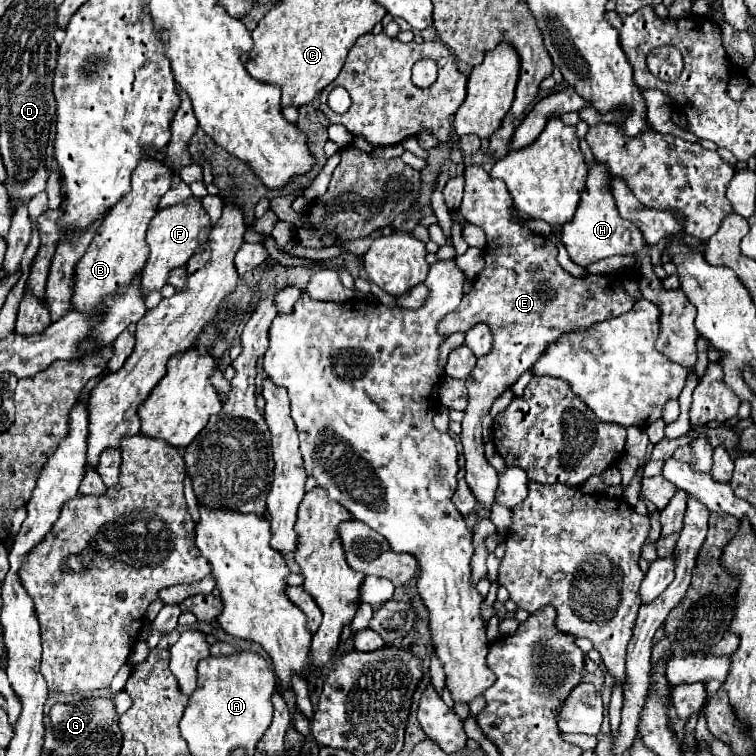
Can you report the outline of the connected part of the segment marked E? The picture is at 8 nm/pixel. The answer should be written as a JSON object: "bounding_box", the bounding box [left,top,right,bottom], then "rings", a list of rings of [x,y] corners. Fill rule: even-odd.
{"bounding_box":[439,164,635,508],"rings":[[[471,164],[465,168],[463,172],[465,176],[465,194],[463,194],[463,202],[459,206],[461,214],[475,226],[481,226],[487,234],[487,246],[485,246],[485,268],[477,274],[475,282],[473,282],[473,290],[471,294],[467,294],[463,298],[463,302],[459,304],[457,310],[453,310],[451,314],[447,314],[447,318],[443,318],[439,322],[439,334],[443,334],[445,338],[455,332],[466,333],[475,324],[485,322],[487,326],[491,326],[493,332],[493,348],[487,356],[479,358],[475,364],[475,370],[467,376],[467,390],[469,390],[469,404],[465,408],[465,418],[463,418],[463,430],[461,430],[461,444],[463,444],[463,456],[467,460],[465,464],[465,480],[471,488],[471,492],[475,494],[477,502],[483,508],[491,508],[491,504],[495,502],[495,490],[497,490],[497,470],[487,462],[485,454],[483,454],[483,438],[481,438],[481,418],[483,414],[491,408],[493,400],[513,382],[517,382],[517,378],[529,370],[535,364],[535,358],[539,358],[539,354],[543,354],[543,350],[547,350],[547,346],[551,346],[551,342],[559,342],[559,338],[563,334],[569,332],[579,332],[585,328],[591,328],[593,324],[601,322],[601,320],[609,320],[613,316],[619,316],[623,312],[627,312],[633,304],[635,298],[631,298],[621,284],[613,282],[611,276],[585,276],[585,278],[575,278],[569,272],[565,272],[559,262],[555,260],[557,256],[557,248],[537,236],[535,232],[529,230],[527,222],[521,220],[515,210],[513,210],[513,202],[511,202],[511,194],[505,186],[503,180],[493,180],[481,166]]]}

